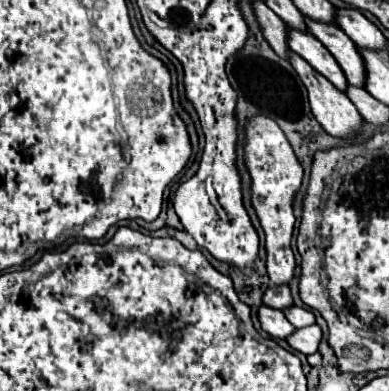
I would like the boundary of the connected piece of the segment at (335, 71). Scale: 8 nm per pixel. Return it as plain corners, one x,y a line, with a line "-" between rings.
291,30
289,46
295,54
305,58
319,74
323,74
337,90
341,92
347,90
349,82
345,82
345,74
341,74
341,66
337,66
329,50
325,50
325,46
317,42
317,38
313,38
311,34
301,34
297,30

